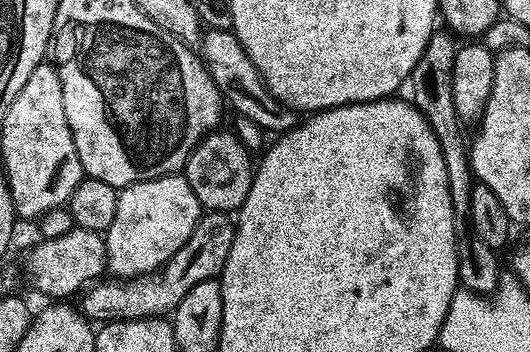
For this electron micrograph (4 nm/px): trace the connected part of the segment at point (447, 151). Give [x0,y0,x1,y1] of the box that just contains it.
[409,30,501,295]

